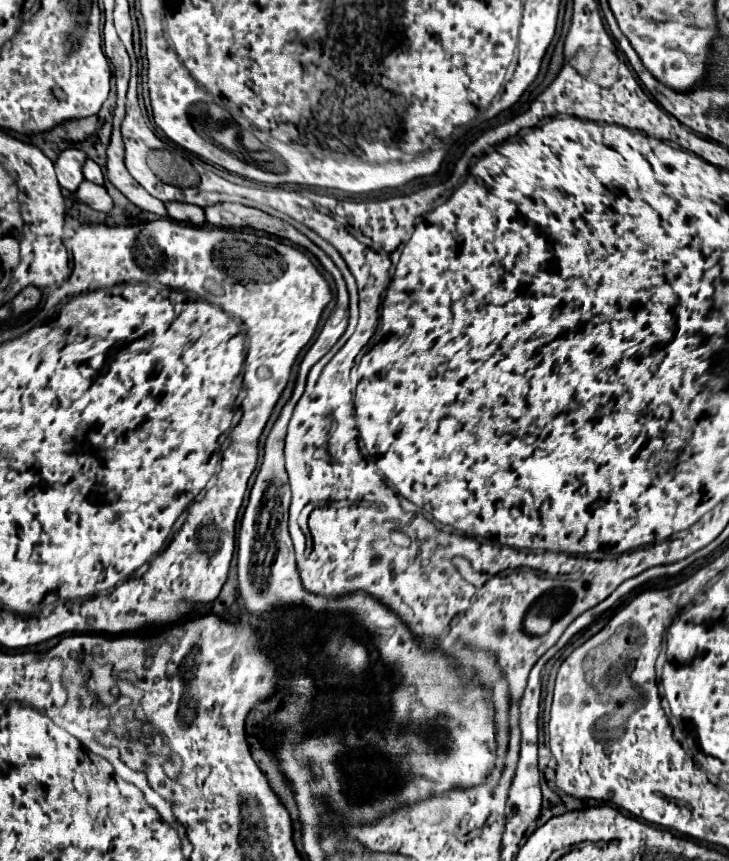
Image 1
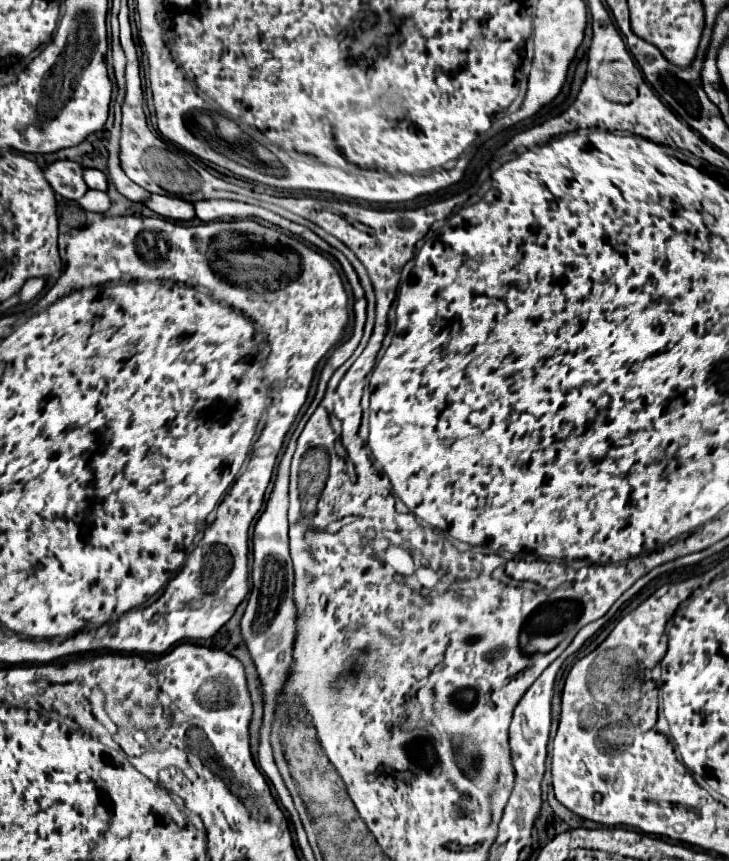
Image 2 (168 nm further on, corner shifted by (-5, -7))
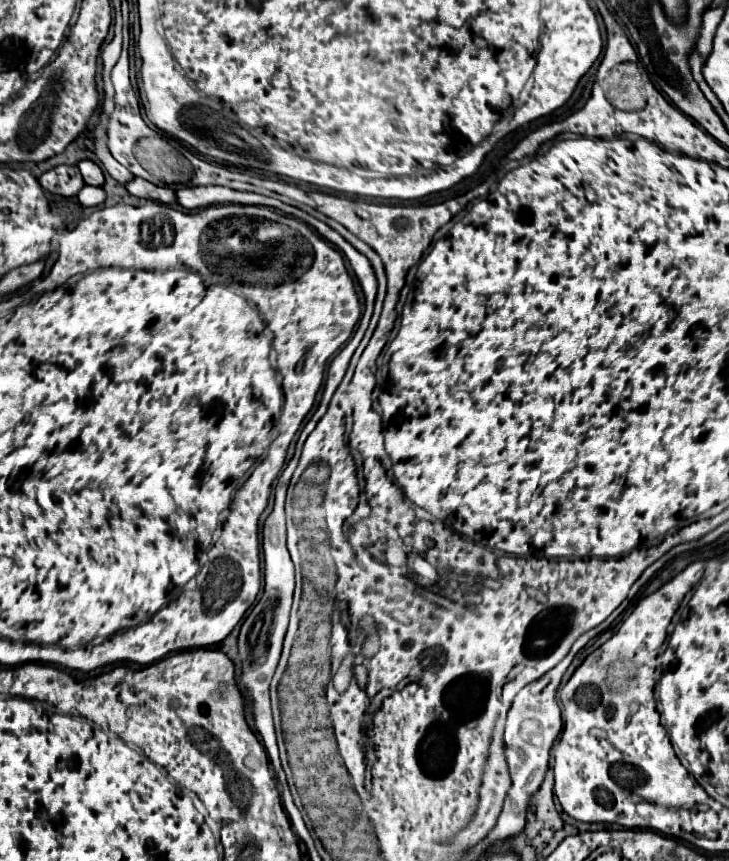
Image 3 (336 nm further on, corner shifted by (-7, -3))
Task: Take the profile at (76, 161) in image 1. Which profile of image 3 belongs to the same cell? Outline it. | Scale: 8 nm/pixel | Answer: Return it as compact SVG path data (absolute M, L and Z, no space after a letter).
M65 164L55 166L55 168L47 170L45 174L41 174L39 182L51 194L59 194L65 198L77 196L77 192L85 186L79 168L77 166L65 166Z

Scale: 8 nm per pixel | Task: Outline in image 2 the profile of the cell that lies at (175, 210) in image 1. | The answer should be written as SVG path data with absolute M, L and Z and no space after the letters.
M149 194L149 198L145 200L145 206L151 208L153 212L157 212L163 218L171 218L171 220L191 220L195 218L195 210L193 204L177 198L177 196L161 196L161 194Z

